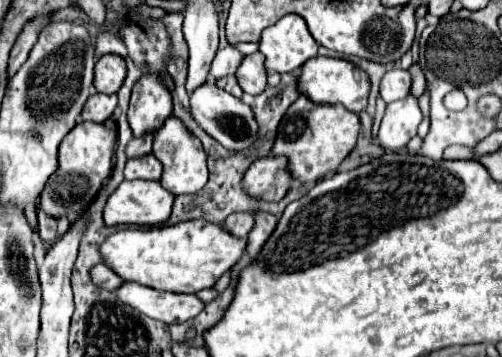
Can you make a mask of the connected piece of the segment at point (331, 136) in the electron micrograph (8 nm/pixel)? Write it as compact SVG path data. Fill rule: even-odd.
M301 95L285 113L279 131L277 131L277 141L273 145L273 155L283 155L289 159L289 169L295 179L301 183L315 183L339 169L339 165L347 159L347 155L355 149L357 139L361 131L361 121L353 111L347 111L343 105L317 105L305 95Z

